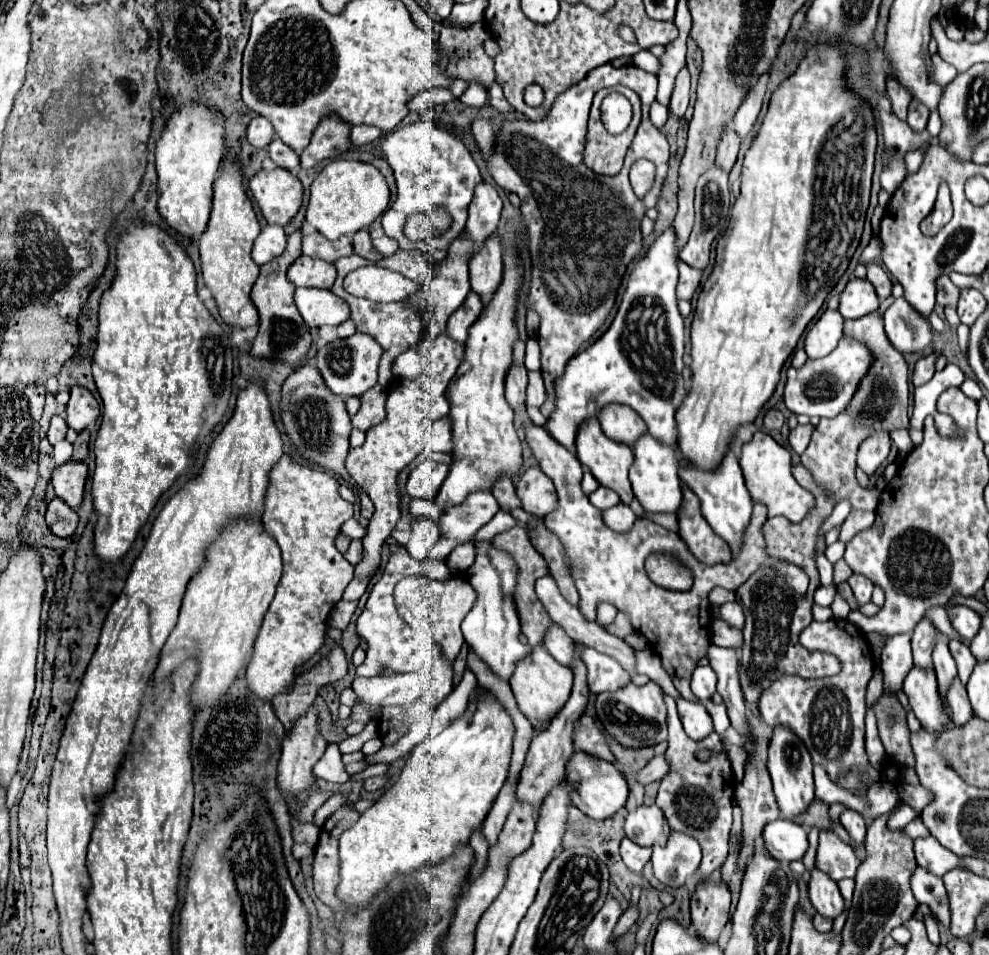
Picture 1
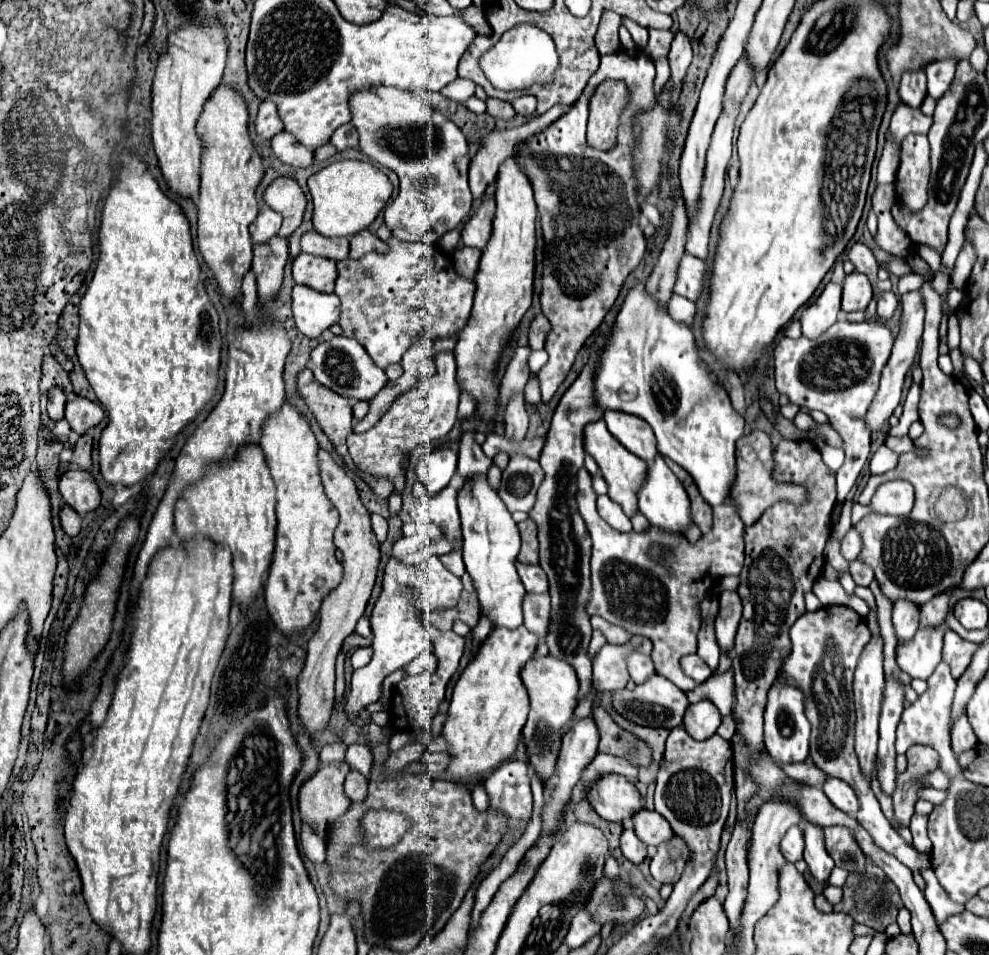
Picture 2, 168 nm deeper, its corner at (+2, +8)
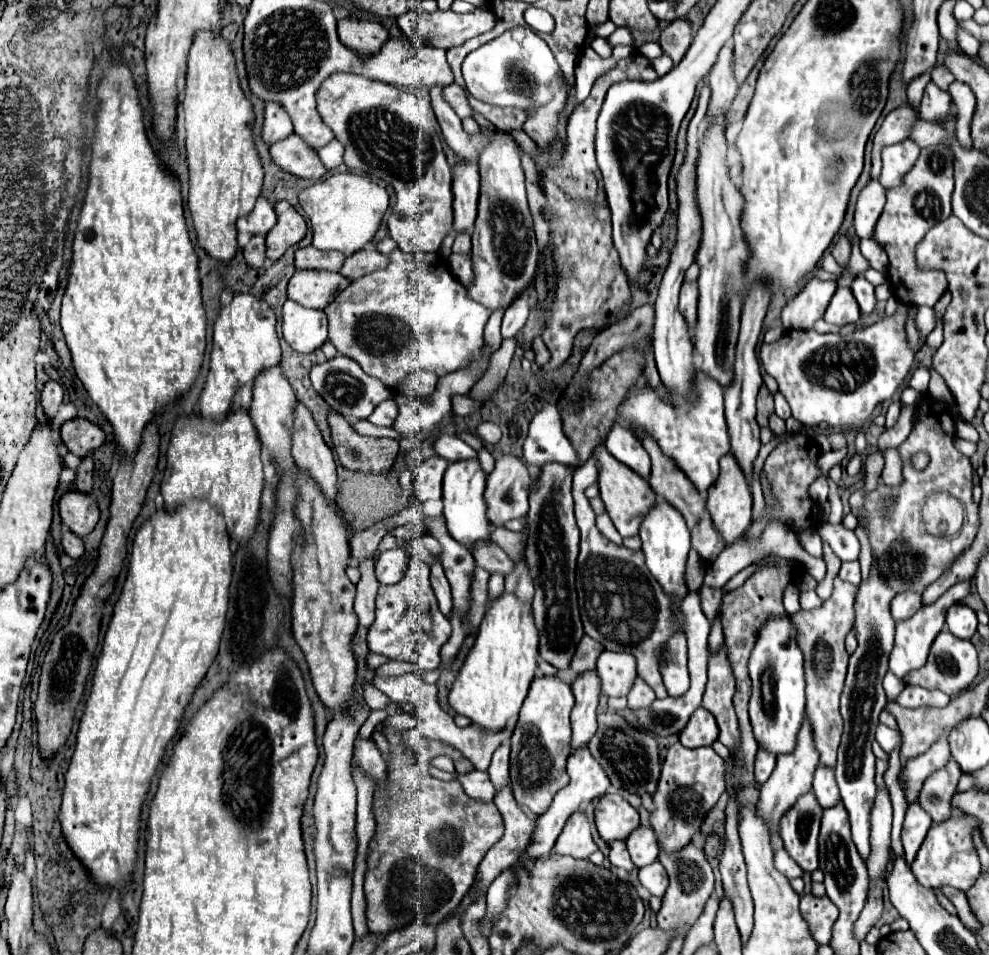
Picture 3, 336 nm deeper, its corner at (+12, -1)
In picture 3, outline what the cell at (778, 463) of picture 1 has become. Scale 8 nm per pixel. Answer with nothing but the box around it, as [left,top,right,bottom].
[707,452,753,544]

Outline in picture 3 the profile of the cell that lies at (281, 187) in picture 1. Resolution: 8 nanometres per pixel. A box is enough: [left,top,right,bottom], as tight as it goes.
[267,200,307,260]

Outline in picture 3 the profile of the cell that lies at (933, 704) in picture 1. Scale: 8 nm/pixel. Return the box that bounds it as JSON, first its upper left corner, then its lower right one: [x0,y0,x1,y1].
[889,580,971,680]

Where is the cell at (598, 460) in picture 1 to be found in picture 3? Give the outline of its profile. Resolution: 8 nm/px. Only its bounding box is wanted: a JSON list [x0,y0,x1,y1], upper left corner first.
[593,444,655,536]

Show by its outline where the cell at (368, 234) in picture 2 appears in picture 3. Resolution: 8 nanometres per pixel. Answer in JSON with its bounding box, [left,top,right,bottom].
[339,250,389,280]

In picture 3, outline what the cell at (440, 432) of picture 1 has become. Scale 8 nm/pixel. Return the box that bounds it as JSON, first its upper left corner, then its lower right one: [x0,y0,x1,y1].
[451,394,477,416]

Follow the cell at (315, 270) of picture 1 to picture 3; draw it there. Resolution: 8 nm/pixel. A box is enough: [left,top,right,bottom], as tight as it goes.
[287,270,349,310]

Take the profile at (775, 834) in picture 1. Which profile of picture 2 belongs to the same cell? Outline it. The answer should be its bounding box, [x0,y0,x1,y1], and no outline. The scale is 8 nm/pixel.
[781,827,803,863]

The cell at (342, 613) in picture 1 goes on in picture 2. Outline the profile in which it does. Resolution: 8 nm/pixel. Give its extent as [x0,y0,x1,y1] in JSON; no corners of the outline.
[299,449,379,735]

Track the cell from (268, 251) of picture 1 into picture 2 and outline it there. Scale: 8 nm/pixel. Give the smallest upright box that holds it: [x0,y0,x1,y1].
[249,209,281,243]

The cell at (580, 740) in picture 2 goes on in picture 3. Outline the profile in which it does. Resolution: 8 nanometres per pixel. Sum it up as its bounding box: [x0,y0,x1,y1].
[571,672,599,754]

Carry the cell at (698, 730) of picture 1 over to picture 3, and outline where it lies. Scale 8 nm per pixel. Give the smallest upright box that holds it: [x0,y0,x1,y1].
[679,708,719,748]

